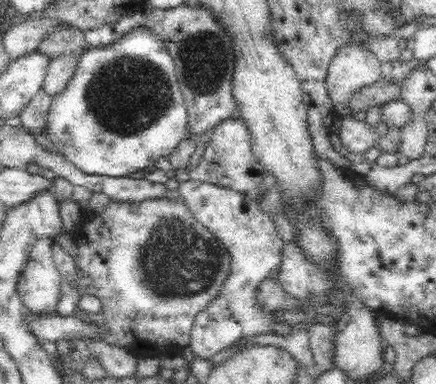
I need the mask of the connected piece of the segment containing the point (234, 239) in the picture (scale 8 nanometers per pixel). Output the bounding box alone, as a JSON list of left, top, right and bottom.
[177,179,294,360]

